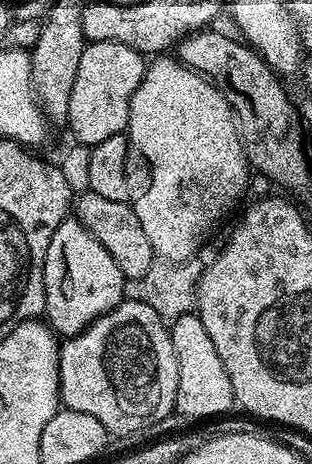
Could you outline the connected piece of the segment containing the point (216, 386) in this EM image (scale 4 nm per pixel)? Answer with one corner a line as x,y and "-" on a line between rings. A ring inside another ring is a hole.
191,312
173,319
169,323
172,348
176,352
176,368
178,383
176,384
176,400
174,409
183,419
214,418
226,416
235,409
232,380
228,380
228,372
224,372
224,364
212,345
204,324
198,319
197,313

